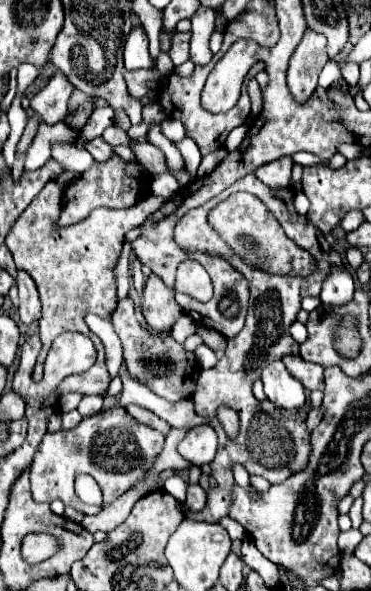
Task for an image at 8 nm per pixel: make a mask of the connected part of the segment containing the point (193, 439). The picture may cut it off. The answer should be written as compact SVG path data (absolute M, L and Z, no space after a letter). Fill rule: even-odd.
M198 425L192 427L188 435L180 441L178 453L192 465L202 467L214 459L216 447L218 447L218 437L214 429L210 425Z

